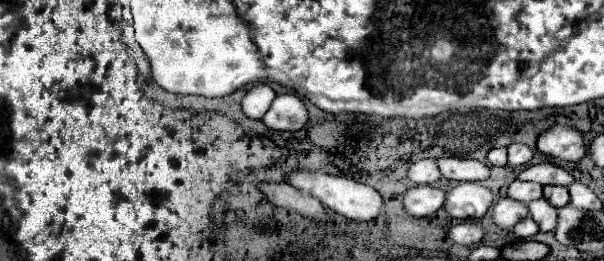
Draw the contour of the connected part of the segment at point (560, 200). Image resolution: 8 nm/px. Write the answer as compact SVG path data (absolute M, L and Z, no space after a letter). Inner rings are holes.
M546 185L544 187L544 197L554 205L554 207L564 207L570 203L568 187L556 187L556 185Z

